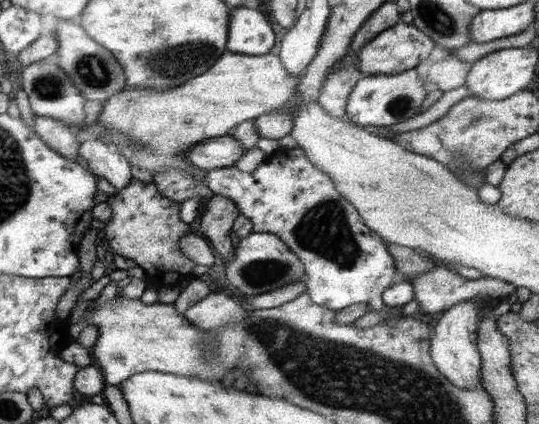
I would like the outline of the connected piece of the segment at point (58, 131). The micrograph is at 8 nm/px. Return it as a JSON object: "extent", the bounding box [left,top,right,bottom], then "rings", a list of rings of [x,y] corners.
{"extent":[34,117,80,160],"rings":[[[35,117],[34,131],[53,151],[67,159],[80,160],[77,135],[62,121],[50,117]]]}

